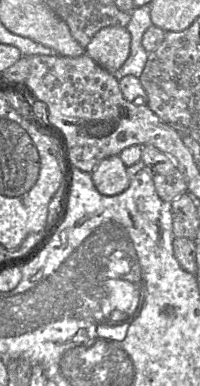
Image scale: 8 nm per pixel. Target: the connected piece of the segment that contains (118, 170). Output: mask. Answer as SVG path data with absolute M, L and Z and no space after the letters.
M119 155L101 160L90 174L95 188L104 196L121 194L131 182L127 167Z

